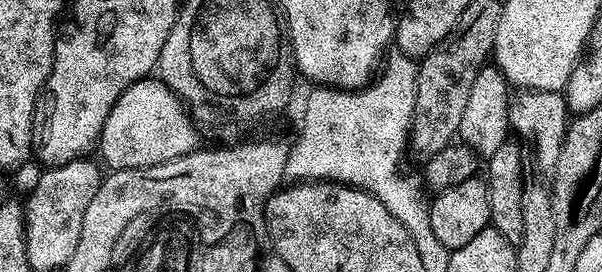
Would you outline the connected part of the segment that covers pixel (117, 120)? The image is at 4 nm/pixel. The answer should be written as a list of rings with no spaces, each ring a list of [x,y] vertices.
[[[153,76],[142,77],[116,99],[108,119],[104,119],[104,131],[97,148],[102,157],[115,169],[143,169],[182,157],[195,148],[196,131],[192,118],[170,88]]]

